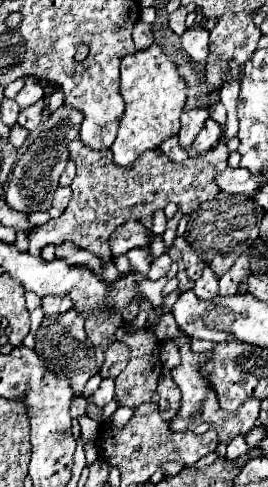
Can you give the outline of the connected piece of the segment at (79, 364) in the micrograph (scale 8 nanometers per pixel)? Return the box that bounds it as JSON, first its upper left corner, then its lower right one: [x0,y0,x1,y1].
[35,310,97,378]

